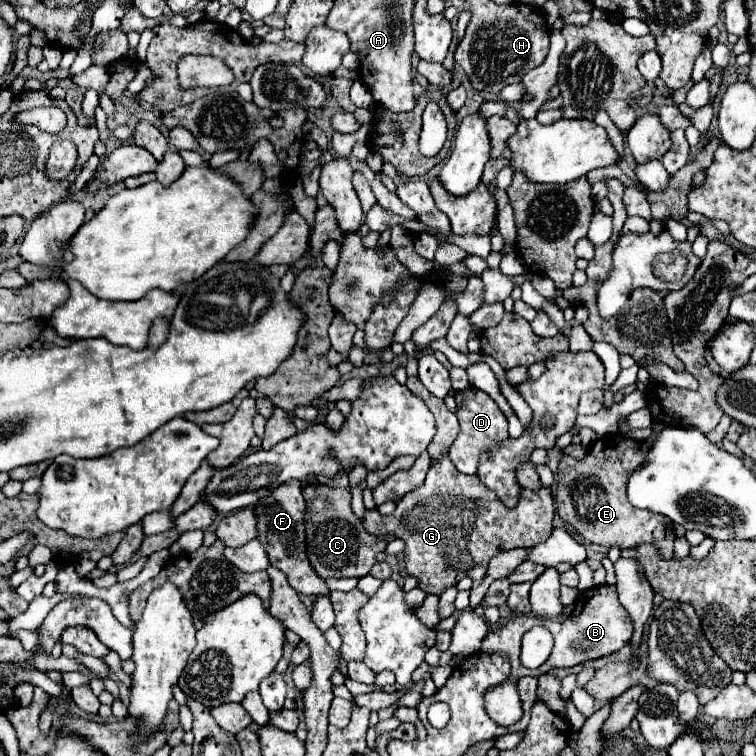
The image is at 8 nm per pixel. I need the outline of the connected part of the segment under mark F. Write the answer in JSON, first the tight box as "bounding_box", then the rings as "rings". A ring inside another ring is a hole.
{"bounding_box":[253,480,329,602],"rings":[[[291,480],[291,482],[285,482],[281,486],[273,488],[273,492],[269,492],[269,496],[265,496],[265,500],[259,500],[253,506],[253,512],[257,516],[257,540],[261,540],[271,566],[279,568],[287,576],[289,584],[299,594],[307,594],[313,602],[319,596],[329,594],[325,580],[321,576],[317,576],[317,572],[313,570],[313,566],[309,564],[309,558],[307,558],[305,498],[301,494],[301,482]]]}

